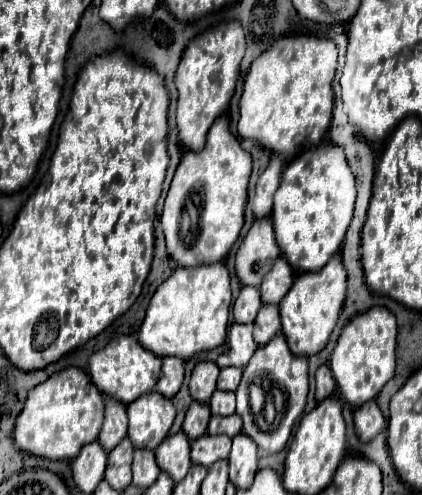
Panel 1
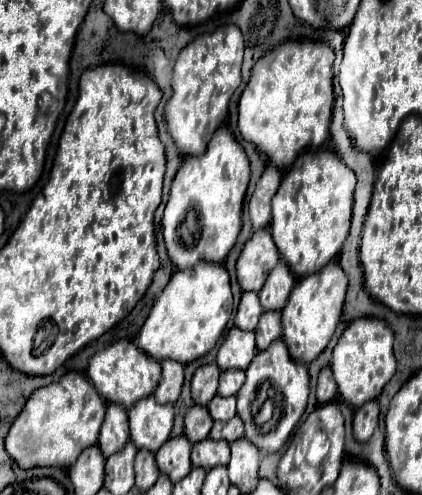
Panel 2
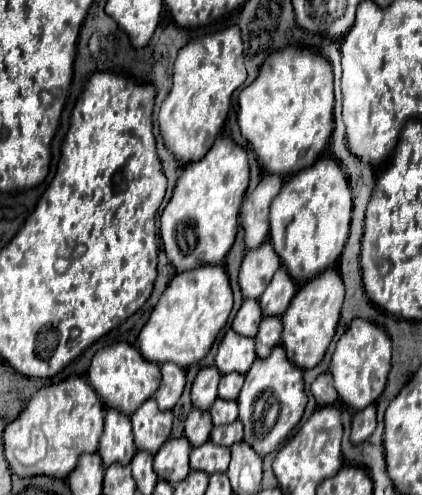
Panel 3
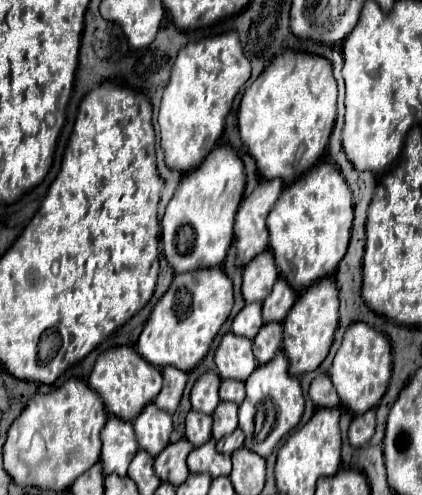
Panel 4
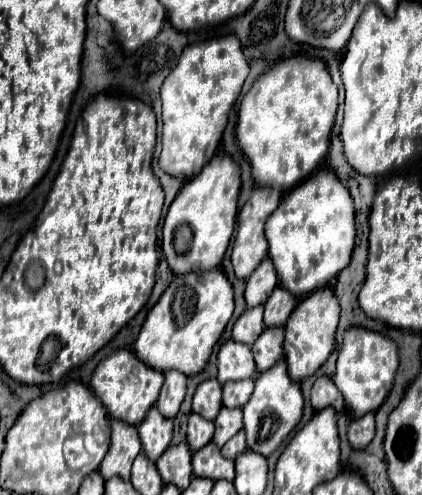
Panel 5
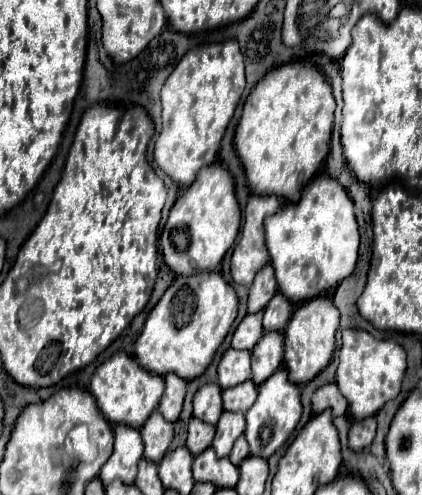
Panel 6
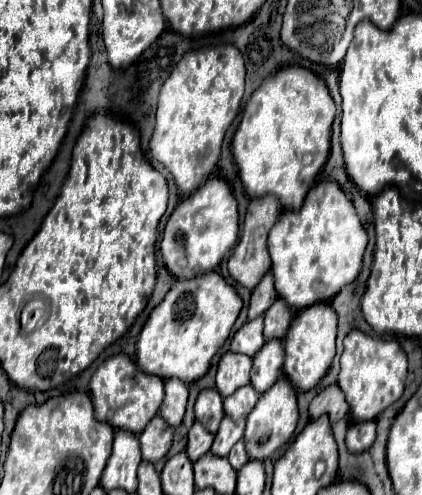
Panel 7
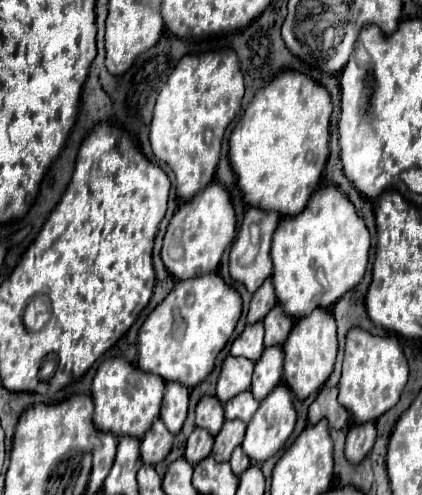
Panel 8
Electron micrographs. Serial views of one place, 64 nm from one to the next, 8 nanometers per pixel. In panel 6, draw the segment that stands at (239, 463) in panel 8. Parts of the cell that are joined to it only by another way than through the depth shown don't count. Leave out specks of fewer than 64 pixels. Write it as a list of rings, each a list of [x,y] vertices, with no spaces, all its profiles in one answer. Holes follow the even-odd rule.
[[[240,436],[240,440],[236,440],[234,442],[234,446],[232,446],[232,450],[230,450],[230,454],[228,454],[228,458],[230,458],[230,462],[232,464],[236,464],[238,466],[238,462],[242,460],[242,458],[246,458],[250,452],[248,452],[248,442],[246,442],[246,438],[244,436]]]

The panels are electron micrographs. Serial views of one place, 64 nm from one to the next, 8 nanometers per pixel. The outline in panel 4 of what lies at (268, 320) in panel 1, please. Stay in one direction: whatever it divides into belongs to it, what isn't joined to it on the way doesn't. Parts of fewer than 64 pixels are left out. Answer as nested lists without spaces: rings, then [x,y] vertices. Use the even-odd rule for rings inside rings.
[[[268,322],[260,328],[258,336],[254,338],[254,356],[258,364],[266,364],[272,360],[272,356],[280,350],[282,344],[282,324],[280,322]]]

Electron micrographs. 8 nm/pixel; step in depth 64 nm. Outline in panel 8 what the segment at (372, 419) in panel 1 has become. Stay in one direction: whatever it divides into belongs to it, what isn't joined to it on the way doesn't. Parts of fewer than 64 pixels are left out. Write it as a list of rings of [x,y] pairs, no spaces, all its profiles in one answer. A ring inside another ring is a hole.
[[[374,422],[352,426],[346,436],[346,458],[352,464],[358,464],[372,450],[374,440],[376,440]]]

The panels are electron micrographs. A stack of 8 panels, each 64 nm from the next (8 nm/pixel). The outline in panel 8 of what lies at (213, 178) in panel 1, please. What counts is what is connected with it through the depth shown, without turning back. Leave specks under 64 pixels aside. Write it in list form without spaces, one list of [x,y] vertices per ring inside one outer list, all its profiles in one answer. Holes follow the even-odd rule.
[[[220,182],[208,184],[192,200],[184,202],[172,216],[164,244],[162,244],[162,262],[166,270],[178,280],[190,280],[202,274],[210,274],[218,268],[224,250],[236,238],[236,214],[230,200],[230,194]]]

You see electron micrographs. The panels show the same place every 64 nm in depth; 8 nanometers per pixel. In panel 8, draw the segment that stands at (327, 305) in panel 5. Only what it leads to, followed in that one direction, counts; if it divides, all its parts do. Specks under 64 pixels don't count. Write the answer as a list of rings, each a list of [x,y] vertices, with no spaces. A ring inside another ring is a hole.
[[[314,308],[308,316],[296,320],[282,350],[286,354],[286,358],[284,358],[284,382],[292,388],[292,392],[298,398],[308,398],[310,394],[318,392],[318,388],[332,374],[334,362],[336,362],[338,340],[336,340],[336,322],[334,322],[332,312],[324,310],[324,308]]]

